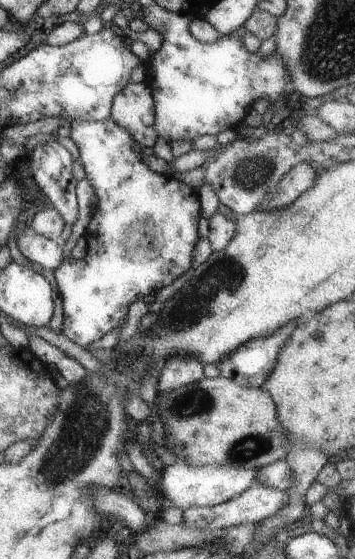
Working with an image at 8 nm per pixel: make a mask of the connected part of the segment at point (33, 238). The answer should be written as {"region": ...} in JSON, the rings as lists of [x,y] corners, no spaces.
{"region":[[[26,226],[17,243],[27,260],[37,262],[42,268],[50,268],[56,270],[64,263],[62,258],[62,243],[54,242],[44,235],[38,234],[32,227]]]}

